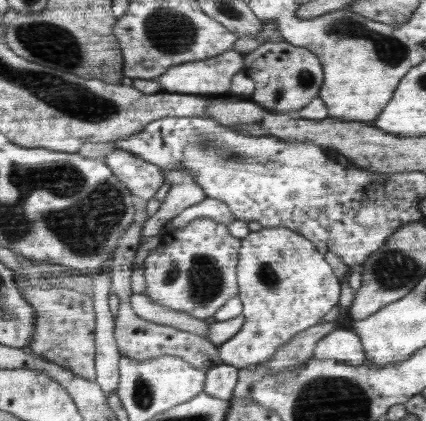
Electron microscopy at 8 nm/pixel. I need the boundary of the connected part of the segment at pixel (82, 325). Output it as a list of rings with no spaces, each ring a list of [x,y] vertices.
[[[55,283],[52,288],[26,288],[23,297],[35,308],[35,335],[32,336],[30,350],[36,356],[60,365],[76,376],[89,381],[98,378],[95,371],[95,332],[98,316],[93,298],[66,288],[62,283]]]

